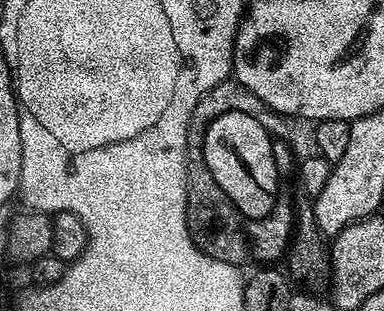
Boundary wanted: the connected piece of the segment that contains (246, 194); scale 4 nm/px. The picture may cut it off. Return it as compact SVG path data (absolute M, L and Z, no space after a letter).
M225 110L209 122L205 139L201 142L200 157L211 168L215 184L227 192L231 204L242 219L267 218L277 206L277 154L265 126L253 114L245 110Z

